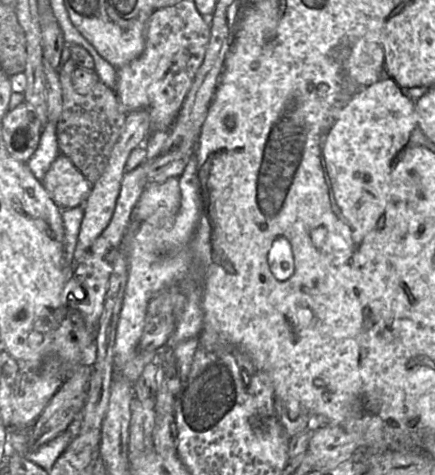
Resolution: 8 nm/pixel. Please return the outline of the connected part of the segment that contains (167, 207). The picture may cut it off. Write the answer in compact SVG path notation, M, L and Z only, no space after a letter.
M179 178L148 184L132 210L132 220L171 228L181 204Z

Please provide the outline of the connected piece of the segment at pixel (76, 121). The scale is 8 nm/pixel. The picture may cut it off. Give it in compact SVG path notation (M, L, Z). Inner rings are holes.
M72 58L58 68L63 106L57 124L57 142L60 154L67 156L92 186L105 170L127 112L120 105L114 90L103 82L98 82L89 94L78 94L72 84L72 73L76 68Z

